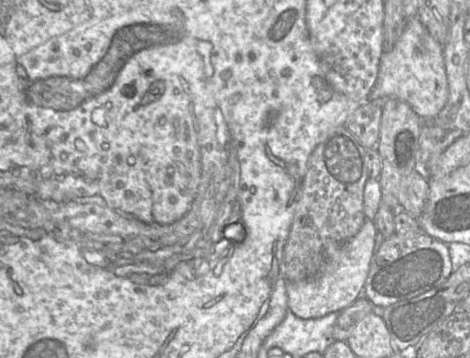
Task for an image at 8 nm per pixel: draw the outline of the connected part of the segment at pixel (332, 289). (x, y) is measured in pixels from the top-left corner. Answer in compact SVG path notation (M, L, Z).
M365 219L361 230L343 244L327 244L325 260L317 275L298 282L287 282L288 309L301 319L323 317L340 312L358 298L365 297L364 285L369 273L378 231L373 220Z

